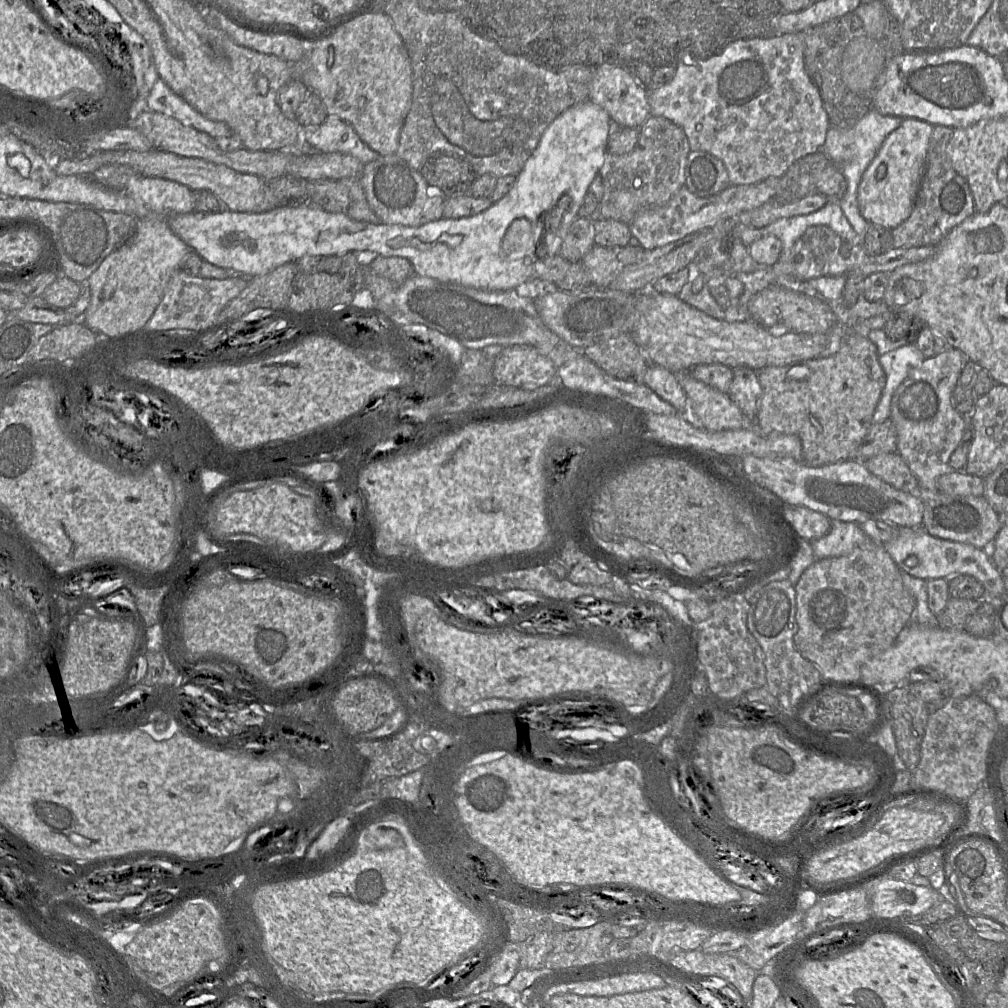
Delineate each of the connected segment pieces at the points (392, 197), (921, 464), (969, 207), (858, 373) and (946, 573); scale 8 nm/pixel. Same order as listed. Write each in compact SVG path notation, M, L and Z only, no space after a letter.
M396 154L380 156L364 164L358 179L368 205L381 223L412 227L443 217L445 198L429 187L419 171Z
M954 348L925 358L920 367L909 371L891 400L889 418L897 433L897 452L926 493L937 493L938 478L953 471L950 457L965 433L966 417L954 409L951 396L967 361L967 357Z
M933 126L924 175L910 216L892 229L893 247L936 246L956 226L975 213L974 200L967 181L951 166L946 146L953 129Z
M847 328L839 345L830 353L789 365L769 366L757 374L762 388L757 413L760 434L796 435L802 444L800 461L811 467L858 458L858 448L873 425L872 416L886 385L877 348L867 337Z
M903 527L898 530L896 537L884 544L884 547L899 569L911 576L931 580L966 574L975 577L984 586L986 598L1001 597L1005 592L1001 572L994 566L984 549L971 544L934 537L922 527Z

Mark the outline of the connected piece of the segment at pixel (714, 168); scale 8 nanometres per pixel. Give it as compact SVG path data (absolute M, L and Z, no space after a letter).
M690 151L685 166L684 186L698 197L709 197L730 186L721 160L704 151Z

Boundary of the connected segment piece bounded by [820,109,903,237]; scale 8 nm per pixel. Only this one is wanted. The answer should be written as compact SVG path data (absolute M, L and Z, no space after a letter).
M871 109L854 126L847 129L829 126L825 143L820 151L823 151L841 171L847 182L847 189L839 200L839 206L859 237L863 237L870 223L861 215L858 202L857 190L864 171L867 169L881 145L901 123L901 118L896 116L882 115Z

